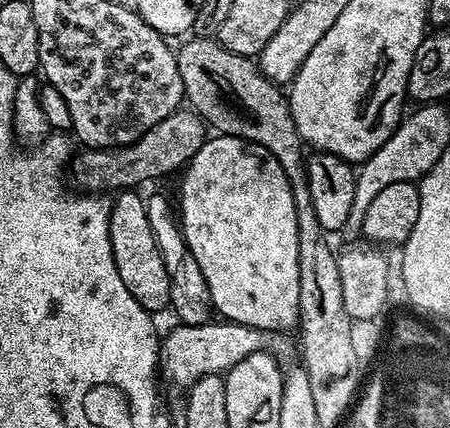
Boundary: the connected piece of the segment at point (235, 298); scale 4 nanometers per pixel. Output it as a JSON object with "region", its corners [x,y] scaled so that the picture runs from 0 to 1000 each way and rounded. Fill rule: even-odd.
{"region":[[[498,315],[467,318],[442,343],[442,353],[420,374],[407,397],[411,416],[402,423],[402,488],[398,479],[398,523],[409,542],[416,577],[433,600],[442,626],[467,673],[467,694],[473,701],[471,720],[502,750],[520,750],[527,759],[547,759],[569,769],[591,769],[604,778],[642,771],[644,759],[658,762],[664,750],[660,729],[660,673],[664,671],[664,521],[656,512],[656,465],[647,456],[647,428],[638,409],[629,409],[629,390],[620,390],[620,371],[602,362],[584,343],[529,320]]]}

